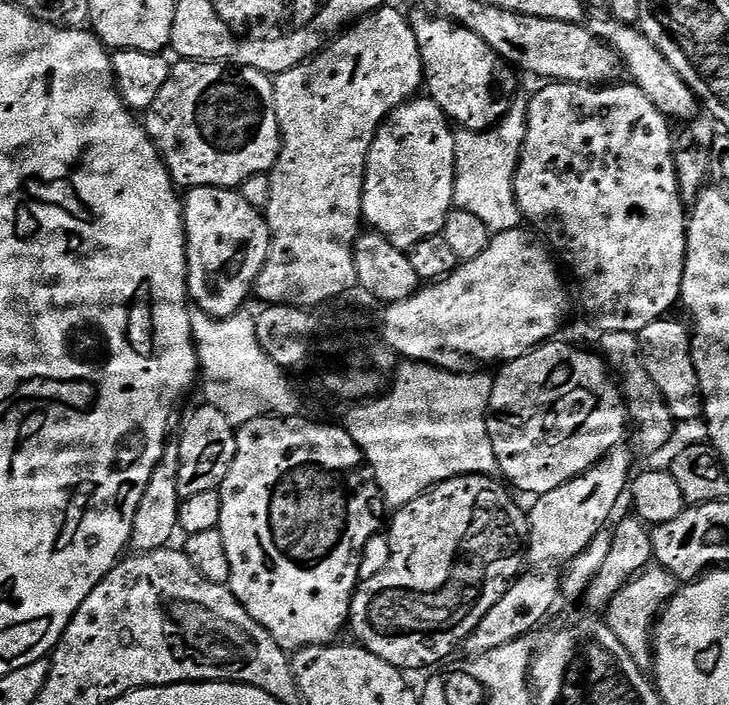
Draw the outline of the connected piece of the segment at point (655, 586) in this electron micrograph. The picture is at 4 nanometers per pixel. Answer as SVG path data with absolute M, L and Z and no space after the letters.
M649 566L629 580L628 585L612 599L606 609L606 623L622 646L626 646L626 654L634 658L639 668L652 668L652 634L654 625L664 607L678 591L678 581L666 569Z

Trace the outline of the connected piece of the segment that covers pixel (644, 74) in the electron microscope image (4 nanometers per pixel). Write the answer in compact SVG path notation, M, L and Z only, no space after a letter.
M611 18L591 21L590 27L595 36L599 36L605 44L609 44L618 53L626 72L632 75L629 77L640 87L642 94L646 94L646 98L650 98L650 102L658 106L660 113L667 116L669 121L687 122L697 115L698 97L690 90L690 86L686 86L678 70L674 70L674 66L666 62L666 54L662 54L662 50L658 50L658 46L654 46L654 42L650 42L650 38L646 38L639 27L620 24L619 21Z

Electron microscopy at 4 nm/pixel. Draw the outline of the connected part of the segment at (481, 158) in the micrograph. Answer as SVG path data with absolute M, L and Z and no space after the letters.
M517 98L512 109L494 127L486 132L456 132L456 185L455 207L470 210L492 233L505 232L521 227L520 207L514 194L516 167L520 151L524 148L528 125L528 100Z

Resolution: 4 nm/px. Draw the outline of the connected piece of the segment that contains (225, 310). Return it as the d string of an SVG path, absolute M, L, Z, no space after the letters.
M202 186L189 188L182 200L184 210L184 237L188 243L188 294L191 303L199 311L211 316L226 317L241 311L244 304L253 295L258 274L266 266L270 254L272 235L268 229L265 213L259 208L250 206L242 198L239 190L234 188L215 188Z

